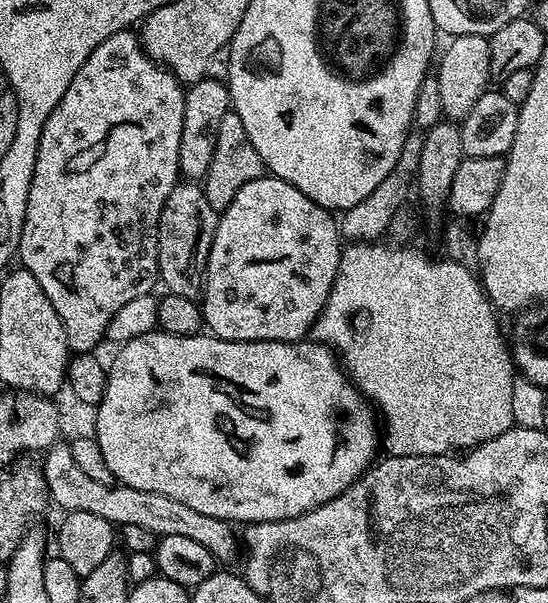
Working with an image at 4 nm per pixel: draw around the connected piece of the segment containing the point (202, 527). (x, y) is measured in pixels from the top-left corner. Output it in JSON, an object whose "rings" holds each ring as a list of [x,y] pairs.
{"rings":[[[67,444],[56,445],[42,462],[44,478],[53,502],[61,505],[61,510],[90,511],[93,515],[102,515],[113,527],[123,527],[130,523],[138,527],[146,527],[146,531],[155,533],[157,538],[166,535],[183,535],[202,543],[206,551],[216,556],[217,562],[224,563],[238,553],[238,533],[227,521],[202,515],[202,511],[194,511],[194,507],[186,507],[186,503],[178,503],[178,499],[170,499],[170,495],[162,495],[158,491],[138,491],[129,485],[119,483],[103,486],[97,480],[90,479],[78,467]]]}

